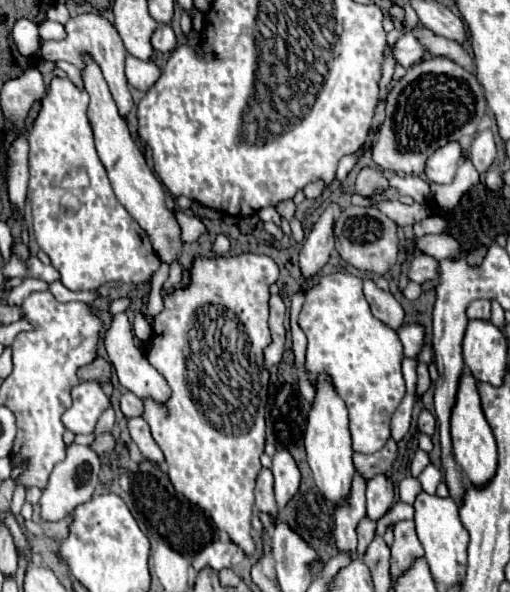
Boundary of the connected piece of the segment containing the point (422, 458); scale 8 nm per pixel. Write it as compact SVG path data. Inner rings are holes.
M418 449L410 464L411 475L417 478L430 462L429 454Z

